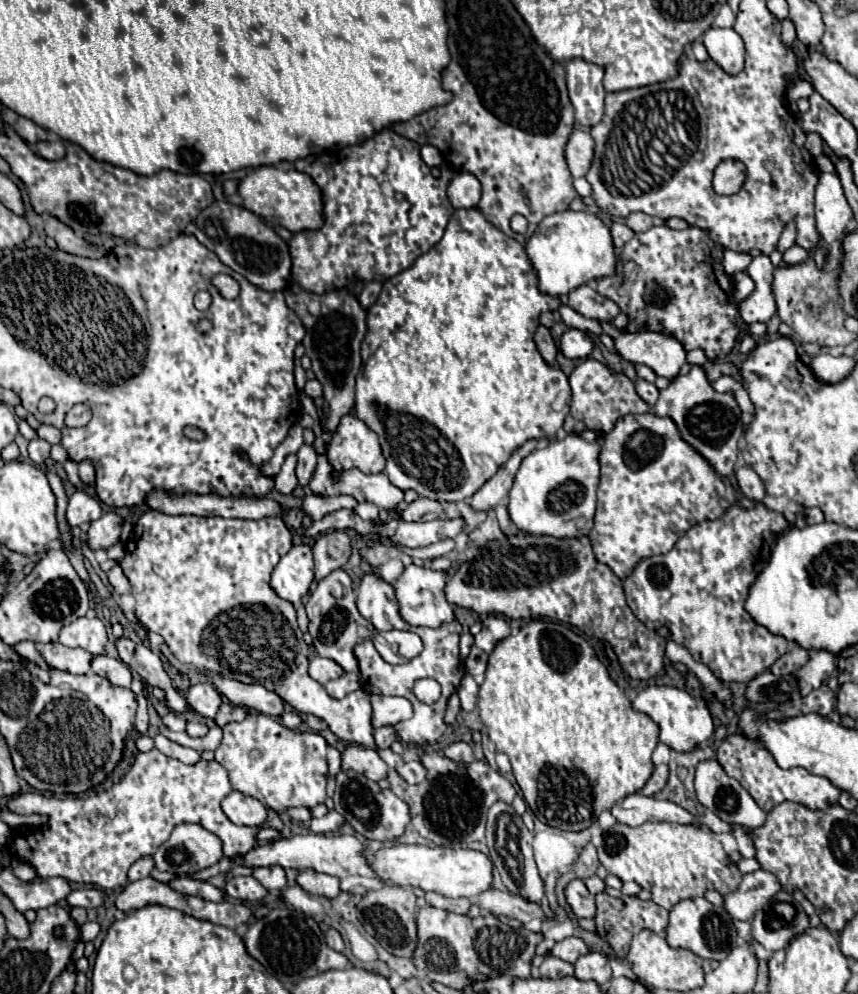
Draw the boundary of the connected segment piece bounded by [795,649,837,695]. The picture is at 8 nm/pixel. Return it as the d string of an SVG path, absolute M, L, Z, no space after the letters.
M813 651L811 659L795 671L797 683L799 683L799 693L807 695L809 691L817 689L825 679L835 675L835 653L831 651Z

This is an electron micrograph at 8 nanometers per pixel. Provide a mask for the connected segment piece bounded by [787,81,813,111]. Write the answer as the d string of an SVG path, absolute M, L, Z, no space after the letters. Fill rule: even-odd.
M797 81L789 91L787 91L787 103L791 111L797 111L797 99L809 97L813 93L813 87L807 81Z

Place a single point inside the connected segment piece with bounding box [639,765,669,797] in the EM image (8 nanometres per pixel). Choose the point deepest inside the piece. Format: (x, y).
(659, 778)

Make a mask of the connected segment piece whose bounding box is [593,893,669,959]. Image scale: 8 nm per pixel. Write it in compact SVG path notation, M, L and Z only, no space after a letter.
M597 893L595 895L595 905L597 905L597 913L593 917L595 925L597 925L597 933L603 941L609 943L609 947L613 949L617 959L625 959L627 957L627 949L629 949L629 941L631 937L641 931L641 929L651 929L657 935L665 935L667 925L669 925L669 911L659 907L655 901L641 901L639 897L611 897L607 893Z

